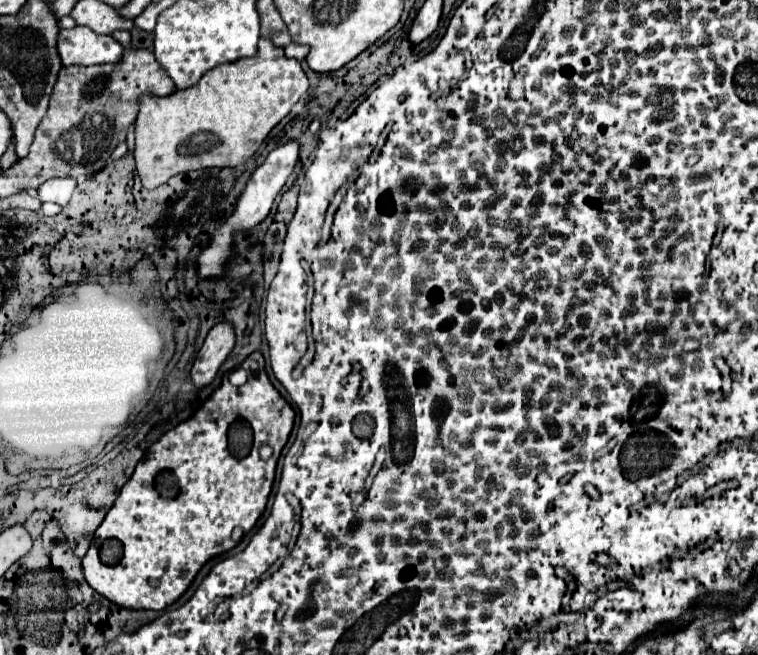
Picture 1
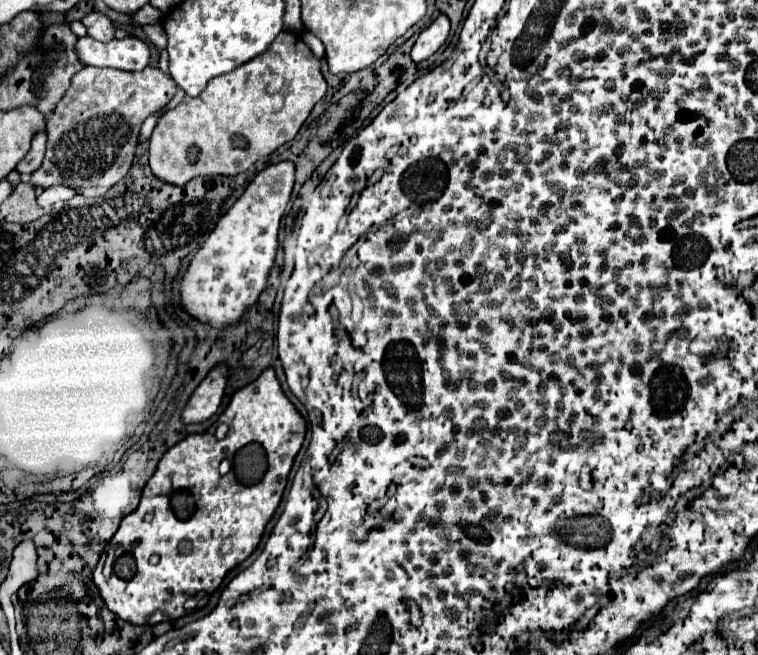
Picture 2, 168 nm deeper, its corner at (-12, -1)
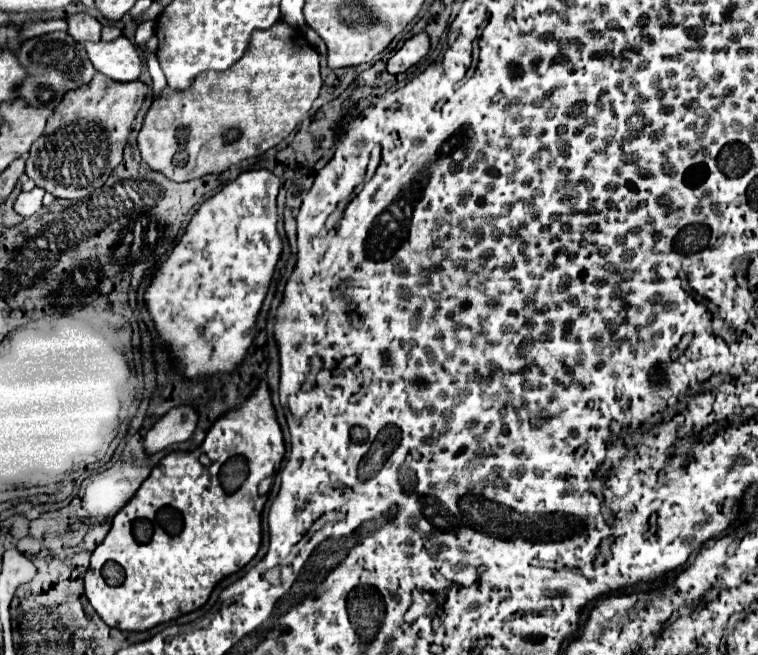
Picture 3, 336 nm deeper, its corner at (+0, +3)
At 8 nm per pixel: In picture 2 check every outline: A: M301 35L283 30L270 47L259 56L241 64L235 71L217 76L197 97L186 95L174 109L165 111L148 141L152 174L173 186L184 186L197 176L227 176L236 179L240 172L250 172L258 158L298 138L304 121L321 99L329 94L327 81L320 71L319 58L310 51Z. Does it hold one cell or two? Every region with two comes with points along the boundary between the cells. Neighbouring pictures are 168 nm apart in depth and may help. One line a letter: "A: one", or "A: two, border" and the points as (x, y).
A: one

